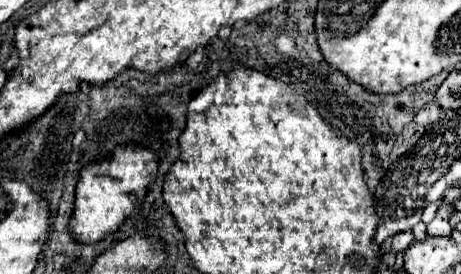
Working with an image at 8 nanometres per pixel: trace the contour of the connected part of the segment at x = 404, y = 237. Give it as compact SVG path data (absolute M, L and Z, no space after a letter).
M406 230L406 232L400 232L400 234L396 234L396 236L392 238L392 244L390 244L390 248L388 248L388 250L382 250L380 254L382 254L382 256L384 256L384 254L388 254L388 252L392 252L392 254L398 254L400 250L408 248L412 242L414 242L414 236L412 236L412 232L410 232L410 230Z

